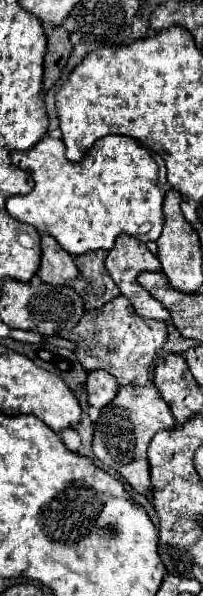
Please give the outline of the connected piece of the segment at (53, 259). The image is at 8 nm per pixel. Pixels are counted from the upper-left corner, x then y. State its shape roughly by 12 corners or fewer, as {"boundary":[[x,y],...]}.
{"boundary":[[42,234],[36,276],[54,286],[76,276],[76,264],[60,244]]}

